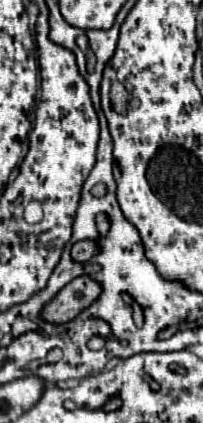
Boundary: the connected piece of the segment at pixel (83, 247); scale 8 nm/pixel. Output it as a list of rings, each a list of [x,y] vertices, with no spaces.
[[[80,240],[72,246],[72,258],[78,262],[90,260],[96,252],[100,252],[100,244],[98,240]]]

